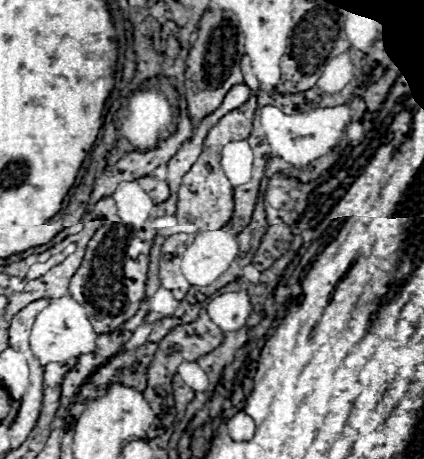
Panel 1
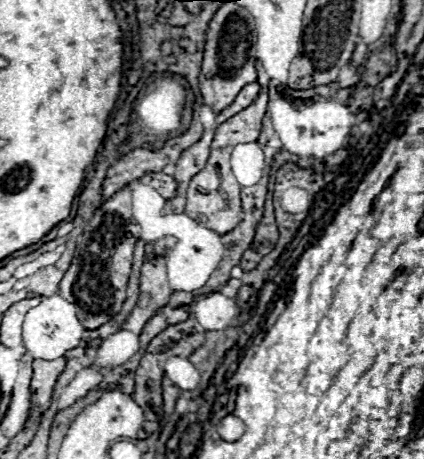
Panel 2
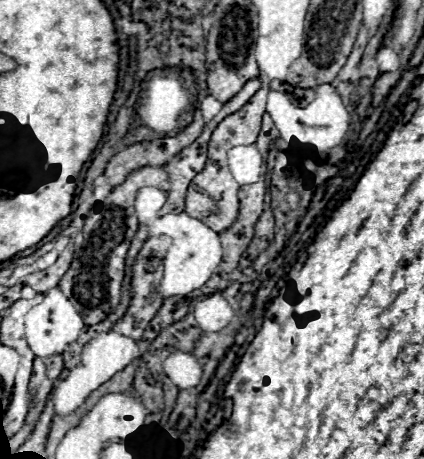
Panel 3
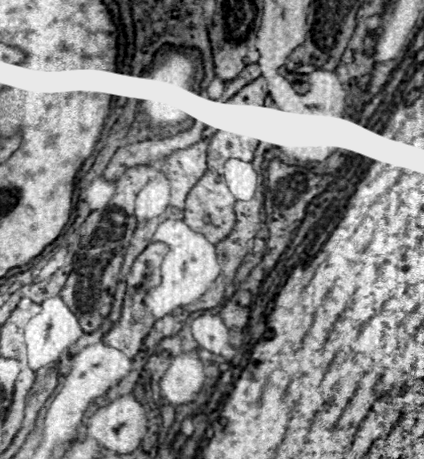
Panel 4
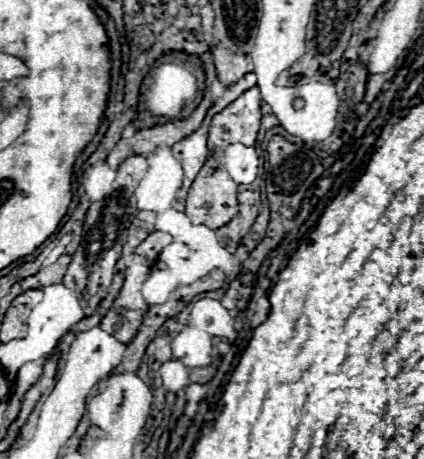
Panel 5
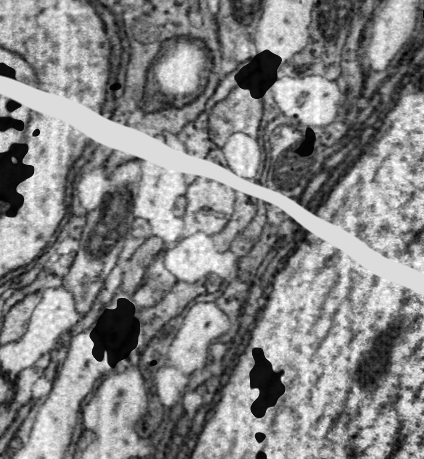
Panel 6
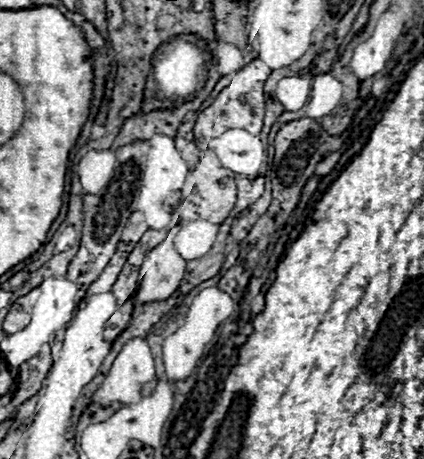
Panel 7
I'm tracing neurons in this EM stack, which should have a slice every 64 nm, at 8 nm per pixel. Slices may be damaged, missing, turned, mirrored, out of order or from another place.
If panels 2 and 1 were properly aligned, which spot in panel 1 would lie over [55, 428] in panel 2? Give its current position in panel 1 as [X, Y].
[66, 428]

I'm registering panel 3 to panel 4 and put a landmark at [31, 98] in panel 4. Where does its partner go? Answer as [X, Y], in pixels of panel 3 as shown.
[33, 87]

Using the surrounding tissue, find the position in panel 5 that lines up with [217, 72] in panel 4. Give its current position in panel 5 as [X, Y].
[215, 84]

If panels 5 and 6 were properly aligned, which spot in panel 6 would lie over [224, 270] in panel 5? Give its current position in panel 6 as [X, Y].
[222, 274]

